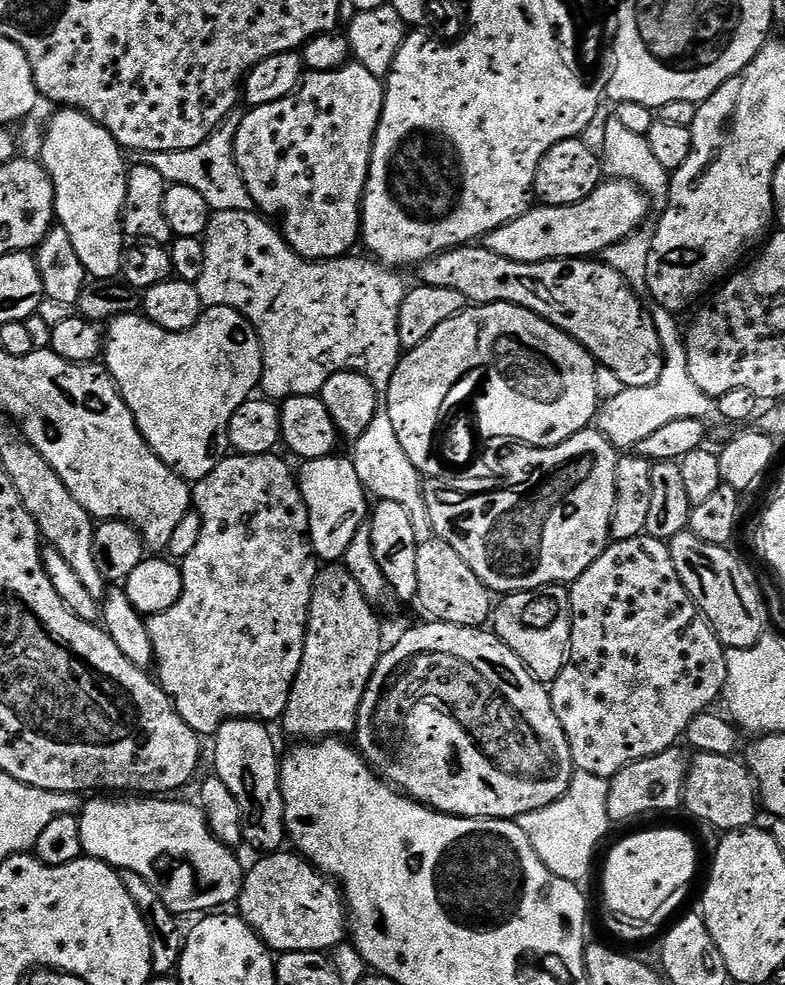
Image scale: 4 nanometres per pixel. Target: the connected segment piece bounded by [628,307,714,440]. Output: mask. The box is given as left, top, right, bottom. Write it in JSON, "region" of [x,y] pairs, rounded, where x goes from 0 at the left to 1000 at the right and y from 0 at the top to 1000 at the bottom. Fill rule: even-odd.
{"region":[[[837,312],[834,316],[829,318],[829,323],[838,335],[838,343],[846,356],[846,375],[836,393],[838,404],[818,405],[815,414],[808,415],[805,423],[800,426],[800,439],[810,447],[833,441],[833,437],[838,437],[842,432],[848,432],[848,428],[859,428],[864,424],[897,426],[901,423],[901,418],[906,419],[910,414],[908,403],[894,400],[894,396],[889,396],[889,391],[884,389],[884,384],[879,384],[879,372],[874,368],[871,342],[869,333],[861,330],[862,322],[843,312]]]}

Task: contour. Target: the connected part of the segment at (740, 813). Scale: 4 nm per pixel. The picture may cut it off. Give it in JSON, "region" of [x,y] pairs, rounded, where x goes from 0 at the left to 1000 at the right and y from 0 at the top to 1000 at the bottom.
{"region":[[[887,763],[876,778],[876,789],[871,791],[869,820],[884,831],[924,846],[959,840],[964,836],[963,823],[967,825],[971,817],[963,792],[946,771]]]}

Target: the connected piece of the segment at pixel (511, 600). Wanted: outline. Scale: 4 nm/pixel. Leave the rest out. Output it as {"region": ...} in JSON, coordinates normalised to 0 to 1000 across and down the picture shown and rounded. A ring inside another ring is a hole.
{"region":[[[697,593],[669,601],[650,601],[629,617],[629,641],[634,649],[675,680],[680,689],[694,696],[702,696],[716,684],[724,671],[724,657],[729,643],[729,616],[726,601],[720,594]]]}

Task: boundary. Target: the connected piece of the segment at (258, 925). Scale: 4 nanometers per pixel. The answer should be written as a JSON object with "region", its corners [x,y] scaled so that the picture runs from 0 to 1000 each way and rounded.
{"region":[[[372,863],[344,865],[330,870],[322,881],[311,886],[311,898],[303,915],[303,929],[336,953],[348,968],[411,966],[439,957],[446,934],[441,929],[441,911],[429,894],[406,885],[386,869]]]}

